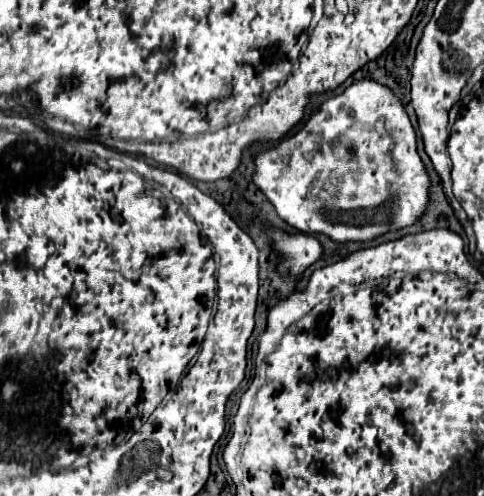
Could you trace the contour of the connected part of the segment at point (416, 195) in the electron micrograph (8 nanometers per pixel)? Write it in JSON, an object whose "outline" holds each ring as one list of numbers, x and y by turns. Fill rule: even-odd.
{"outline":[[368,78,354,82,344,94,323,102,296,136,282,140,276,150,262,152,254,162,258,168,258,172,254,172,254,182,274,204,278,216,284,222,288,222,298,232,322,232,336,242,366,242,388,230,410,226,428,206,430,178,418,156,416,132,412,122,404,112,400,100,386,86],[312,166,324,166,324,172,314,172],[330,186,336,186,336,198,328,198]]}

